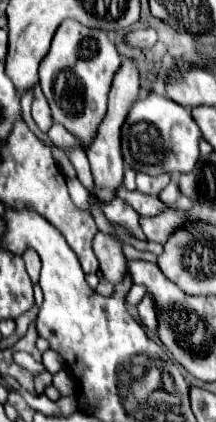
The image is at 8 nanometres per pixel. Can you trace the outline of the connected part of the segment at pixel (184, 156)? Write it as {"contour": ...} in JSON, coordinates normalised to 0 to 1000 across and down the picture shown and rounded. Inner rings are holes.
{"contour":[[[722,218],[639,232],[593,265],[583,299],[565,299],[574,379],[620,408],[676,408],[694,417],[889,403],[926,374],[926,332],[926,303],[889,289],[880,261]]]}

